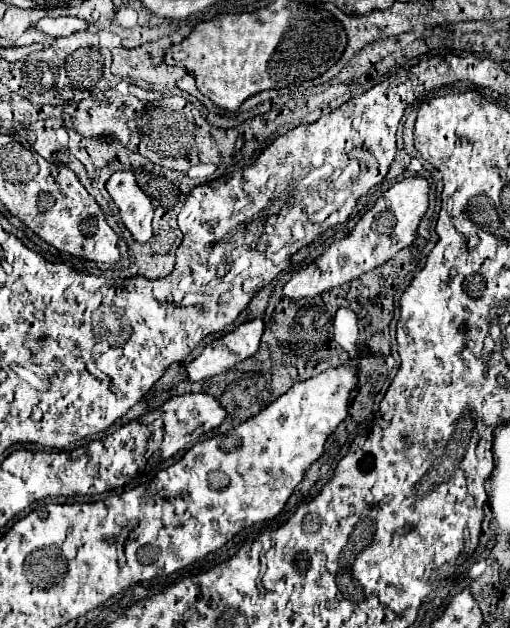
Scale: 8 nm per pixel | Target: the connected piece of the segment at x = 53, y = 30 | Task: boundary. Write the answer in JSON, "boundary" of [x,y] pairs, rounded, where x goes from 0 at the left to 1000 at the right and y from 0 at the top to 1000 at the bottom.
{"boundary":[[[112,27],[112,30],[80,30],[69,40],[61,40],[61,46],[92,53],[100,59],[127,59],[139,56],[147,49],[171,46],[175,37],[163,30],[147,30],[147,27]]]}

